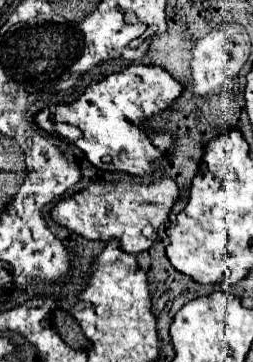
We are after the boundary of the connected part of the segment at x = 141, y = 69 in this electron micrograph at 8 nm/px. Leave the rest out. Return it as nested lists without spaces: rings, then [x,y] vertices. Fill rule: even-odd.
[[[130,63],[118,73],[110,73],[102,81],[92,81],[84,93],[72,103],[58,103],[42,109],[34,121],[40,129],[53,132],[53,121],[62,121],[74,125],[82,131],[82,137],[72,141],[80,147],[86,159],[108,171],[126,171],[130,175],[150,175],[152,161],[150,161],[150,145],[156,149],[170,149],[172,135],[170,133],[144,133],[140,123],[174,103],[180,95],[182,85],[162,67],[158,65],[136,65]],[[50,112],[53,113],[50,119]]]

